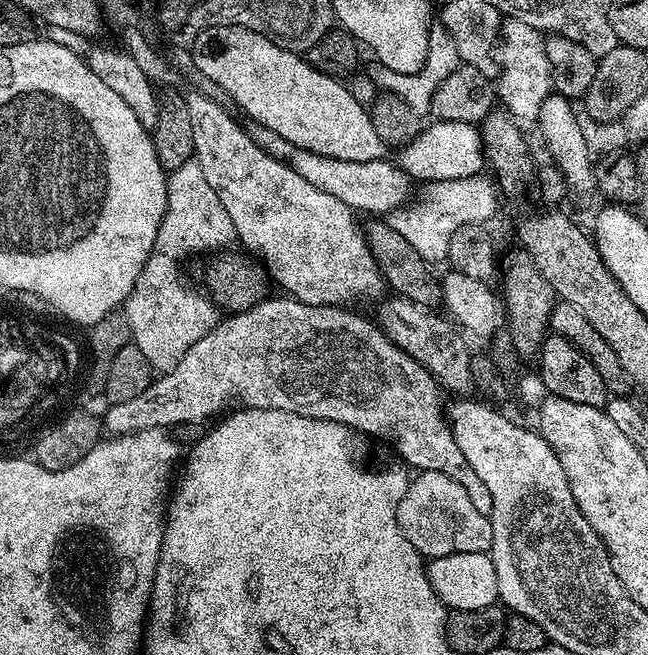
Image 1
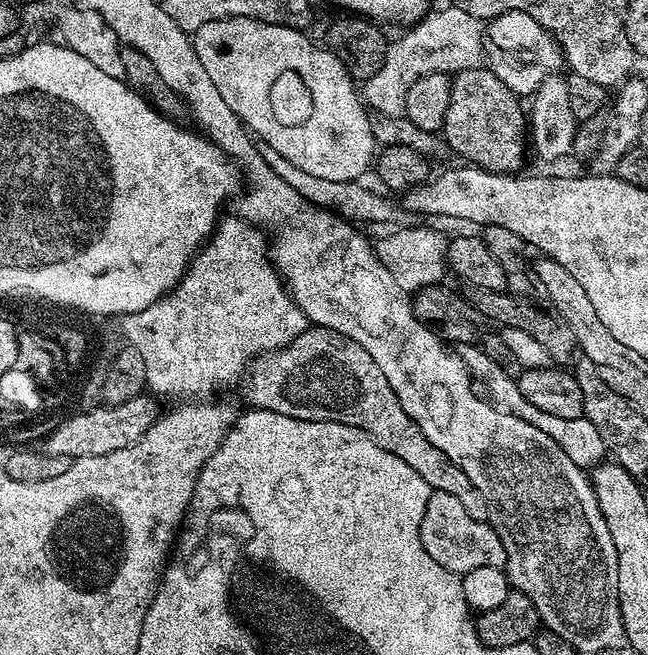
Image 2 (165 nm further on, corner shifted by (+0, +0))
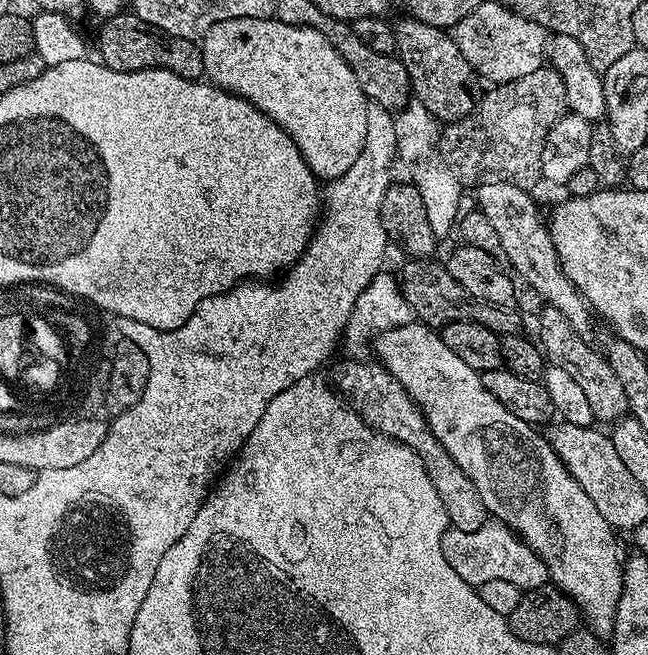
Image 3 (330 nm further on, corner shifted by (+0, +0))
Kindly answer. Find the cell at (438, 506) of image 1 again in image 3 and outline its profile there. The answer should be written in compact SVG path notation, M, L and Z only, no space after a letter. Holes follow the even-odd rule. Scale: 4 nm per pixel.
M489 522L473 532L449 526L444 531L440 545L454 574L473 586L479 586L482 582L501 581L503 584L514 582L514 586L527 590L541 587L548 580L548 569L530 550L530 546L526 546L515 532L499 522Z

